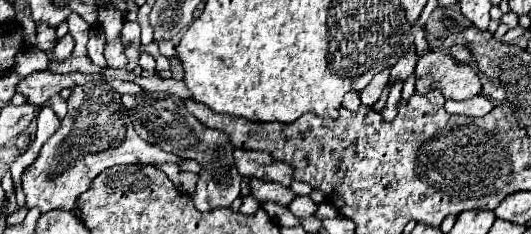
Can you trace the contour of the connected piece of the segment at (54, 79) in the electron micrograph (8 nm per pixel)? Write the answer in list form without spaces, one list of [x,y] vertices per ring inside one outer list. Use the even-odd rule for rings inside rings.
[[[32,72],[22,78],[16,86],[16,92],[24,94],[32,104],[44,104],[48,98],[58,94],[62,88],[86,84],[90,80],[108,80],[97,74],[83,74],[80,72],[70,74],[48,74],[48,72]]]

